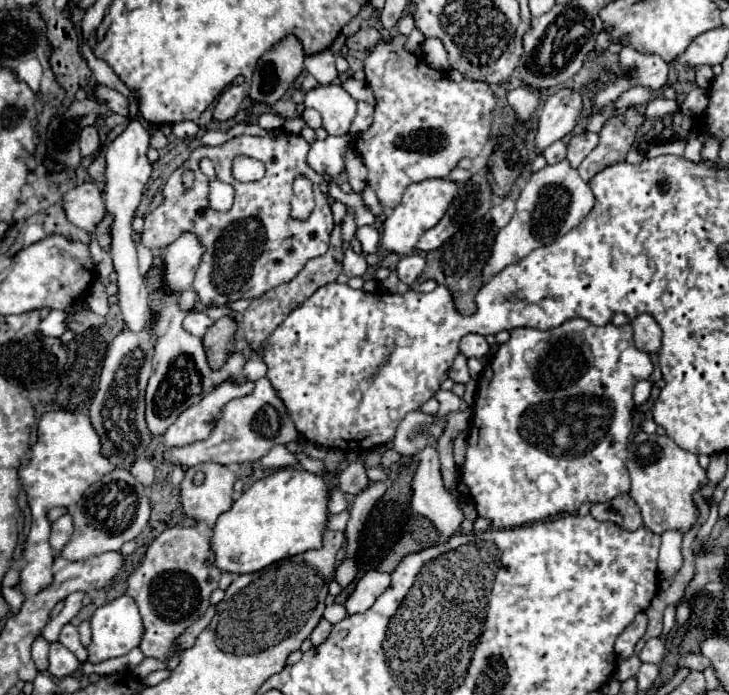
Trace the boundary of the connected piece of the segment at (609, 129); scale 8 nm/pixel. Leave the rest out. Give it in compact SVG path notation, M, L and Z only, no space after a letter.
M628 109L624 115L612 117L602 125L598 147L580 163L578 173L584 181L590 181L602 169L626 161L626 153L636 143L636 129L644 117L636 109Z

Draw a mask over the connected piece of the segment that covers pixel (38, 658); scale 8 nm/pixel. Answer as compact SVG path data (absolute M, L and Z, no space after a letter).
M38 637L38 639L34 641L34 645L32 645L32 659L34 659L36 669L38 669L40 673L48 669L48 647L50 647L50 645L48 645L42 637Z

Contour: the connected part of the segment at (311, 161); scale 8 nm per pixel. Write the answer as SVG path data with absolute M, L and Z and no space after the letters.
M328 135L324 141L314 141L310 145L310 153L306 157L306 163L316 173L326 173L330 177L336 177L344 169L344 155L354 149L354 137L332 137Z

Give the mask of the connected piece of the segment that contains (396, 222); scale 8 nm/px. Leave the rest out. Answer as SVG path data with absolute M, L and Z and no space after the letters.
M430 179L430 181L420 181L412 183L406 187L400 205L388 215L382 227L382 247L386 251L398 253L398 255L410 255L416 247L418 237L434 227L450 207L450 201L456 197L458 185L450 179Z

